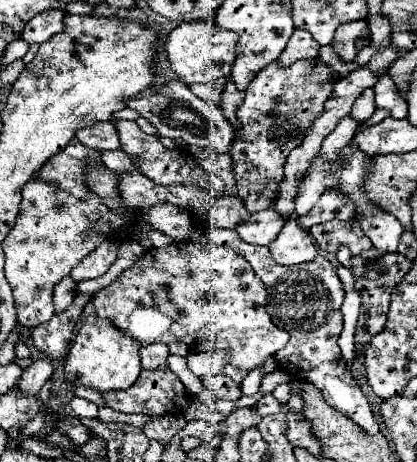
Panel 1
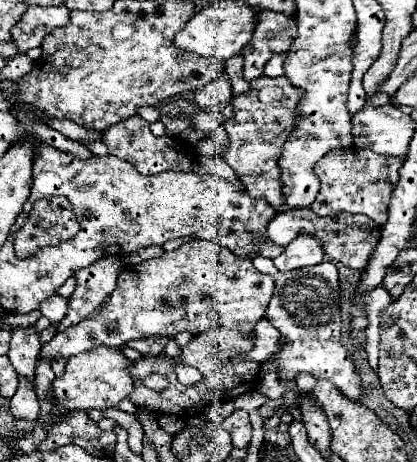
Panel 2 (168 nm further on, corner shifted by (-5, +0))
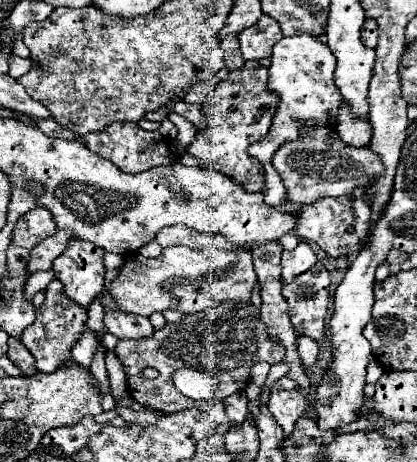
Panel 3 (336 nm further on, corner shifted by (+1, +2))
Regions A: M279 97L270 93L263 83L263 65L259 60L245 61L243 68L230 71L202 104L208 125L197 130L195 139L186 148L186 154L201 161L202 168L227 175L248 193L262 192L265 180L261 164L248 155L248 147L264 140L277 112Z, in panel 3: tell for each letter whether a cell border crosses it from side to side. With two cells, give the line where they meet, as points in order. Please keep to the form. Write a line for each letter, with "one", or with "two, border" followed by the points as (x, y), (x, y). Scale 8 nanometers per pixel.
A: one

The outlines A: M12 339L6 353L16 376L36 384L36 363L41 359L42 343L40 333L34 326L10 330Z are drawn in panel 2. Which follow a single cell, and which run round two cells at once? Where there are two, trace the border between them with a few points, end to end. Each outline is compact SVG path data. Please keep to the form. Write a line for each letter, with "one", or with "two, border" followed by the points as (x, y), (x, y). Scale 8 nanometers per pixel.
A: one

